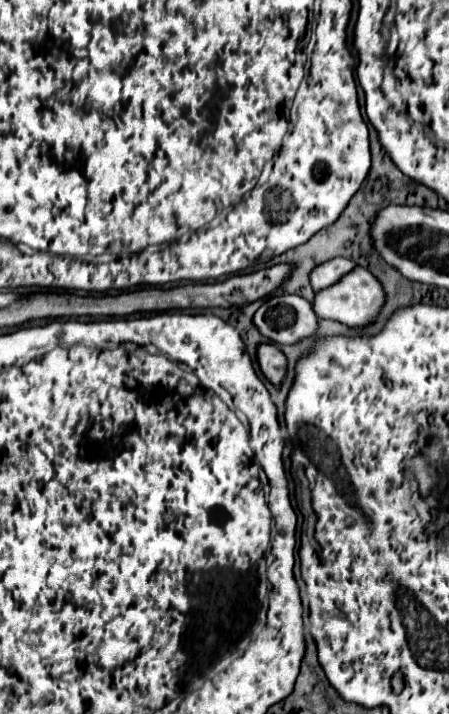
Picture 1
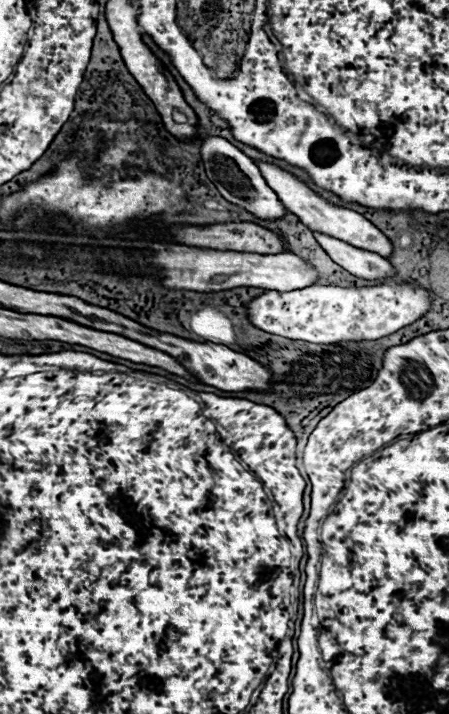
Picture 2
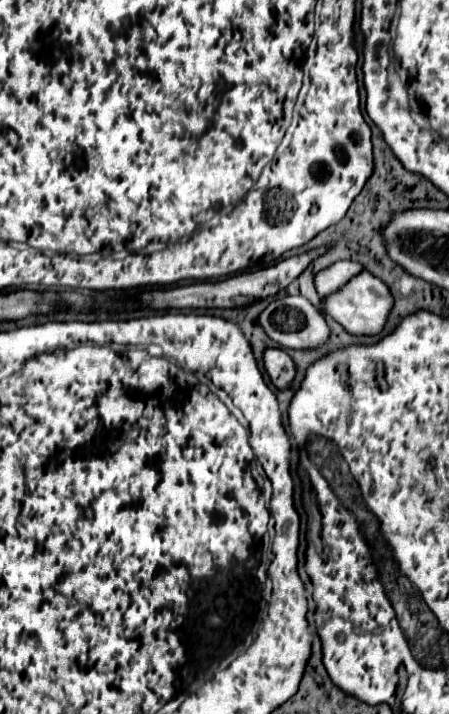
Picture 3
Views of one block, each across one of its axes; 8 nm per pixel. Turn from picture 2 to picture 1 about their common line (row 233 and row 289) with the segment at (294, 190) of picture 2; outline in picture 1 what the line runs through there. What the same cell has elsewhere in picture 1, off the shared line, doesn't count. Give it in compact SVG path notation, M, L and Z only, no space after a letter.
M356 266L356 272L344 276L340 284L334 284L334 288L324 288L324 292L314 292L312 308L318 318L332 318L346 326L356 328L372 322L378 316L382 304L384 304L384 290L380 282L366 268Z

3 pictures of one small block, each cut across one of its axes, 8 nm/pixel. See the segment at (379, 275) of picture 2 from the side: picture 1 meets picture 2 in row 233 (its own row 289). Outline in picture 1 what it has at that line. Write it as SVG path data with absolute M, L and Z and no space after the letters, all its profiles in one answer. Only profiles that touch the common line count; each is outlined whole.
M336 258L336 260L326 260L324 264L318 264L310 272L310 284L314 290L322 290L338 282L346 272L350 272L356 264L348 258Z

